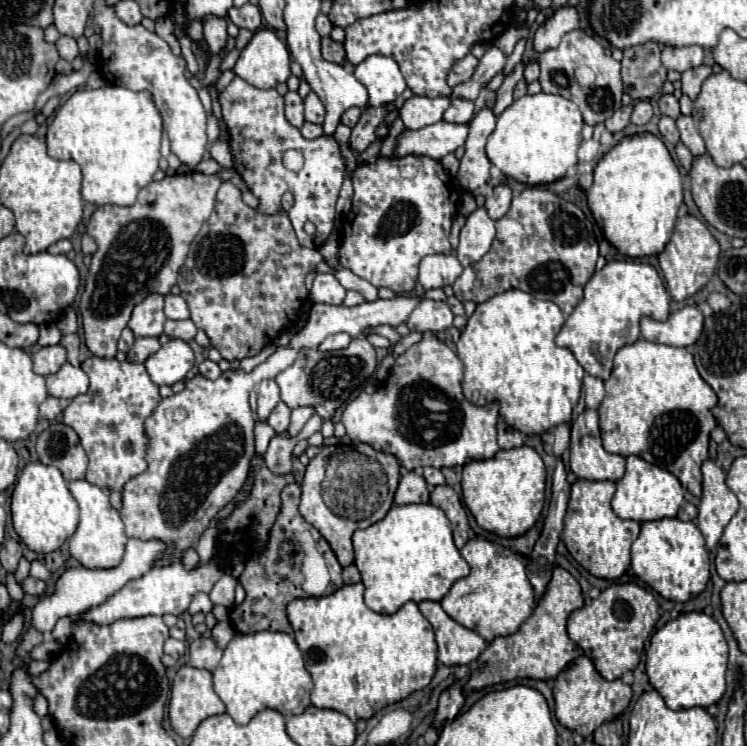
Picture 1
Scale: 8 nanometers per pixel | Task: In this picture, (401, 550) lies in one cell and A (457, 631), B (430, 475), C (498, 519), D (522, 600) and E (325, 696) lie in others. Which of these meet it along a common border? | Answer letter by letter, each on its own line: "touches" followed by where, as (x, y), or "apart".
A: touches (428, 600)
B: apart
C: apart
D: touches (460, 577)
E: touches (379, 612)

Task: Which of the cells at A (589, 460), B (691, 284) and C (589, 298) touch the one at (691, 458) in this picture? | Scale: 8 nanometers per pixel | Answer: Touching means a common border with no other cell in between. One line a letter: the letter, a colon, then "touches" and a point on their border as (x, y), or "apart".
A: touches (605, 449)
B: apart
C: touches (615, 356)

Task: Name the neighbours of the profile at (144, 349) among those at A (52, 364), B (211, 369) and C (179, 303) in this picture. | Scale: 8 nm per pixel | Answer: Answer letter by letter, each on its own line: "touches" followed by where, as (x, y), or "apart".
A: apart
B: apart
C: apart

